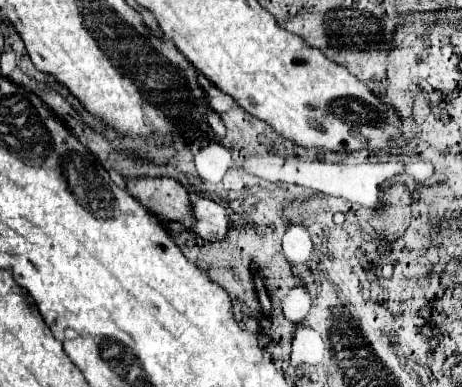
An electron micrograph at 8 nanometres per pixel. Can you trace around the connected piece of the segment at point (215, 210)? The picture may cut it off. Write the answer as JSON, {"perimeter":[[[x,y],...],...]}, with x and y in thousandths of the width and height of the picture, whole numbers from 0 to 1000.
{"perimeter":[[[429,499],[411,504],[411,530],[420,556],[411,597],[446,623],[481,623],[494,602],[494,576],[502,571],[489,540]]]}

